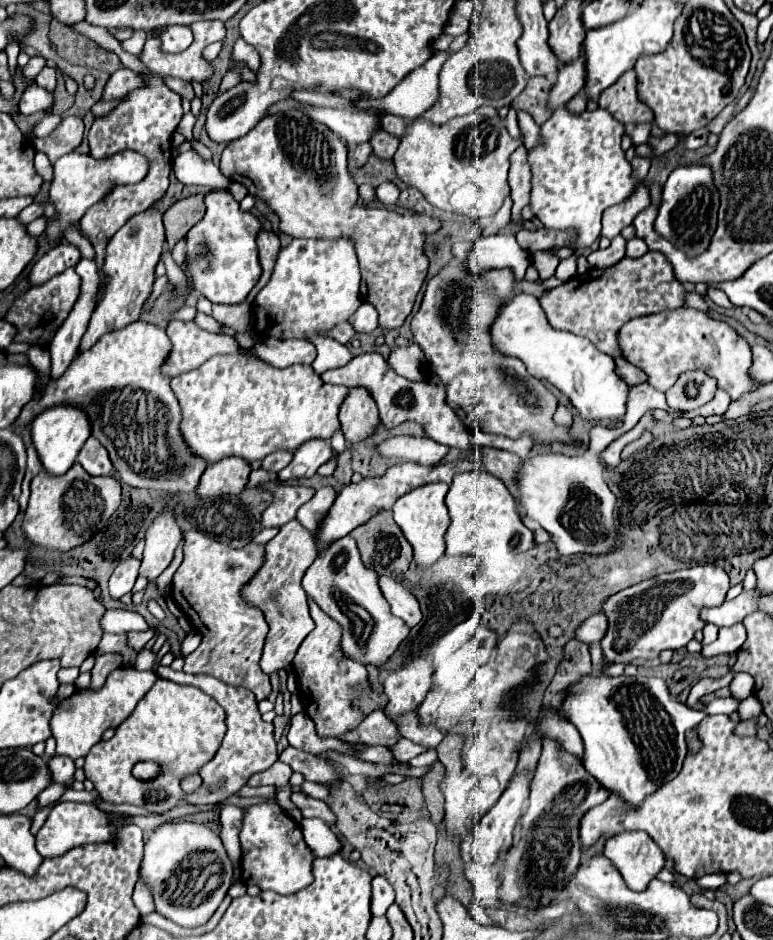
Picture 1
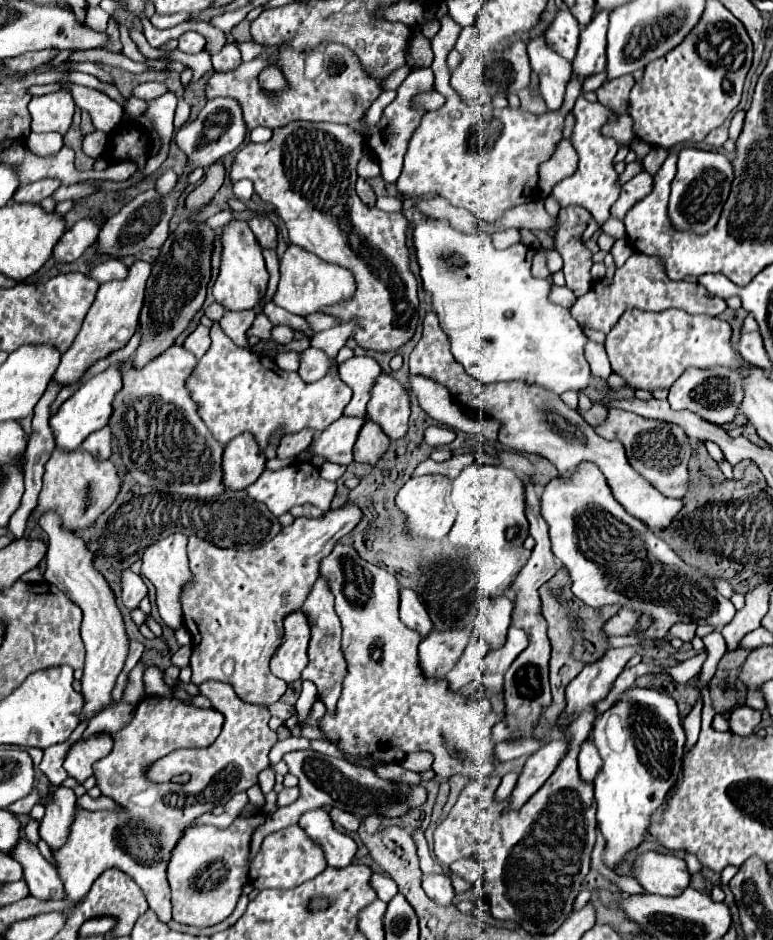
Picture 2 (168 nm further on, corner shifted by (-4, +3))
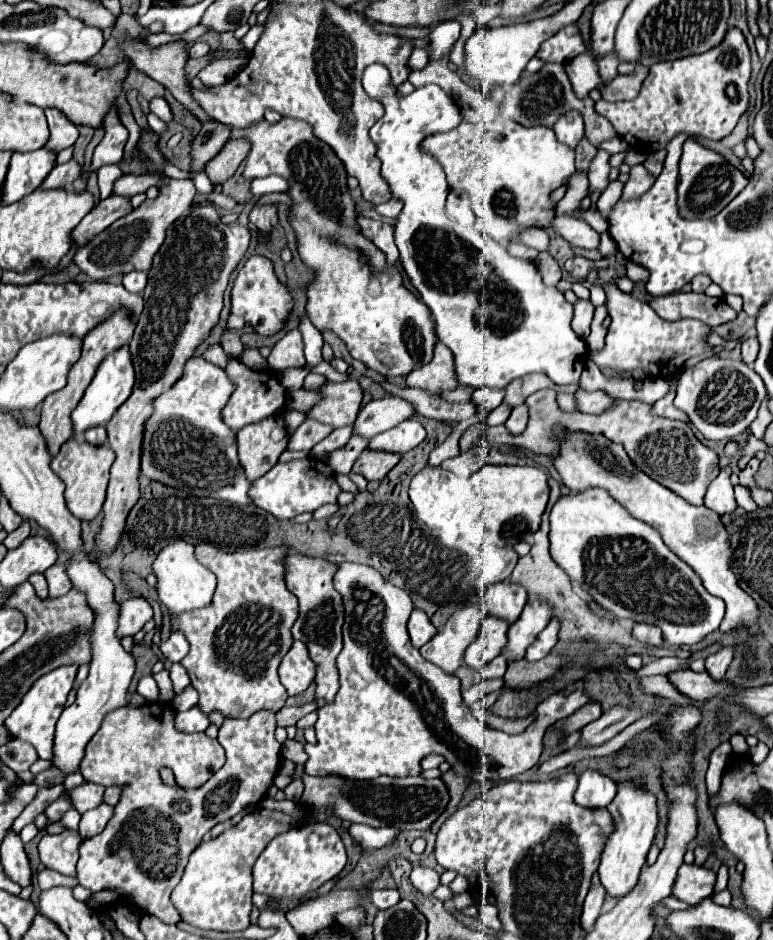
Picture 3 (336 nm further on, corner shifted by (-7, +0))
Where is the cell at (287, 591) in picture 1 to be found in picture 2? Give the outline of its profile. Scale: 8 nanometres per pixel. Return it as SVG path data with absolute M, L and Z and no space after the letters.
M298 611L286 617L284 621L284 637L280 647L274 651L274 657L270 661L270 669L276 677L280 677L286 683L294 683L300 679L302 669L308 665L308 639L310 639L310 627L306 627L306 617Z

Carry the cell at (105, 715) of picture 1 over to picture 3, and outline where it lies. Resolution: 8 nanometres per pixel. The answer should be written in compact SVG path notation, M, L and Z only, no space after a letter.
M83 782L75 788L71 788L71 800L73 800L73 806L79 814L99 806L103 802L103 792L105 788L99 786L99 784L93 784L93 782Z

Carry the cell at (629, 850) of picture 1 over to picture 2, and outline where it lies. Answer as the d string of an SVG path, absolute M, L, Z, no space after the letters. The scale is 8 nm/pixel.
M652 851L636 859L634 877L648 893L668 897L676 897L690 885L690 873L684 859Z

